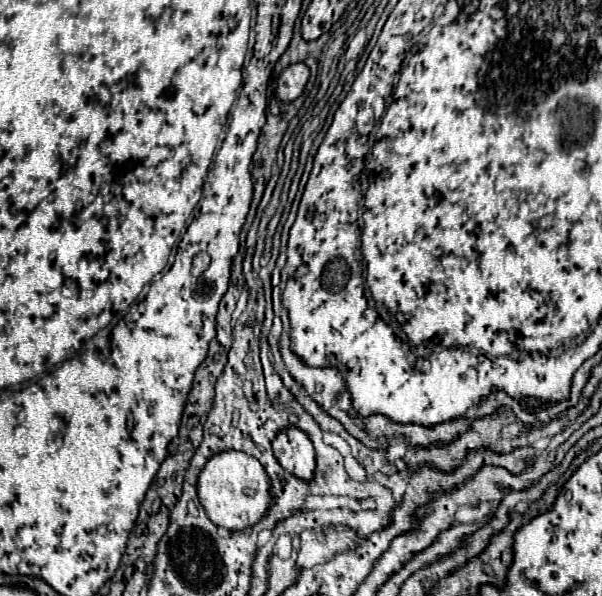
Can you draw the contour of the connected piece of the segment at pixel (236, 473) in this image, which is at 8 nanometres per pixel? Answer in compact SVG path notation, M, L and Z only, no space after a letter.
M235 449L221 451L207 459L205 467L199 471L199 477L197 477L197 495L209 519L215 525L225 527L229 531L249 529L265 515L271 503L269 479L265 469L255 457Z

